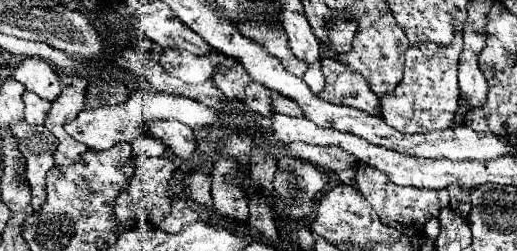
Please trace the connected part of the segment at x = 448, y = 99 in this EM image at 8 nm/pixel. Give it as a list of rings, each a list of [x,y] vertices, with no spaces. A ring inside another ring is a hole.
[[[463,37],[447,47],[435,43],[411,45],[405,53],[405,75],[393,93],[383,97],[381,111],[387,125],[399,129],[401,133],[429,133],[443,131],[453,125],[453,117],[459,101],[457,87],[457,65],[463,49]]]

